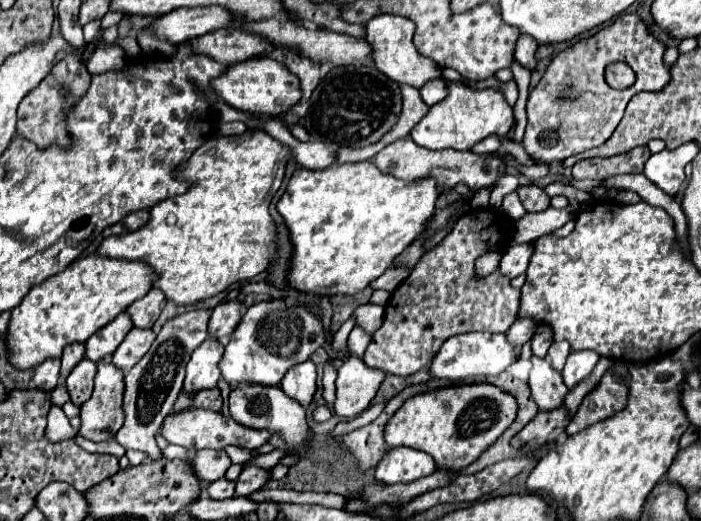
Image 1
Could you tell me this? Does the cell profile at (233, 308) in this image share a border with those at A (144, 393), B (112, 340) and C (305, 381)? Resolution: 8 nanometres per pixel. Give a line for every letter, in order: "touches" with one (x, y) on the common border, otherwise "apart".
A: touches (207, 323)
B: apart
C: apart

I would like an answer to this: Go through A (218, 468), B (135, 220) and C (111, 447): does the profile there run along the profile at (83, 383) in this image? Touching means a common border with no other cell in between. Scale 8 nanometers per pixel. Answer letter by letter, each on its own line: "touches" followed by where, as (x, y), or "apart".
A: apart
B: apart
C: apart

